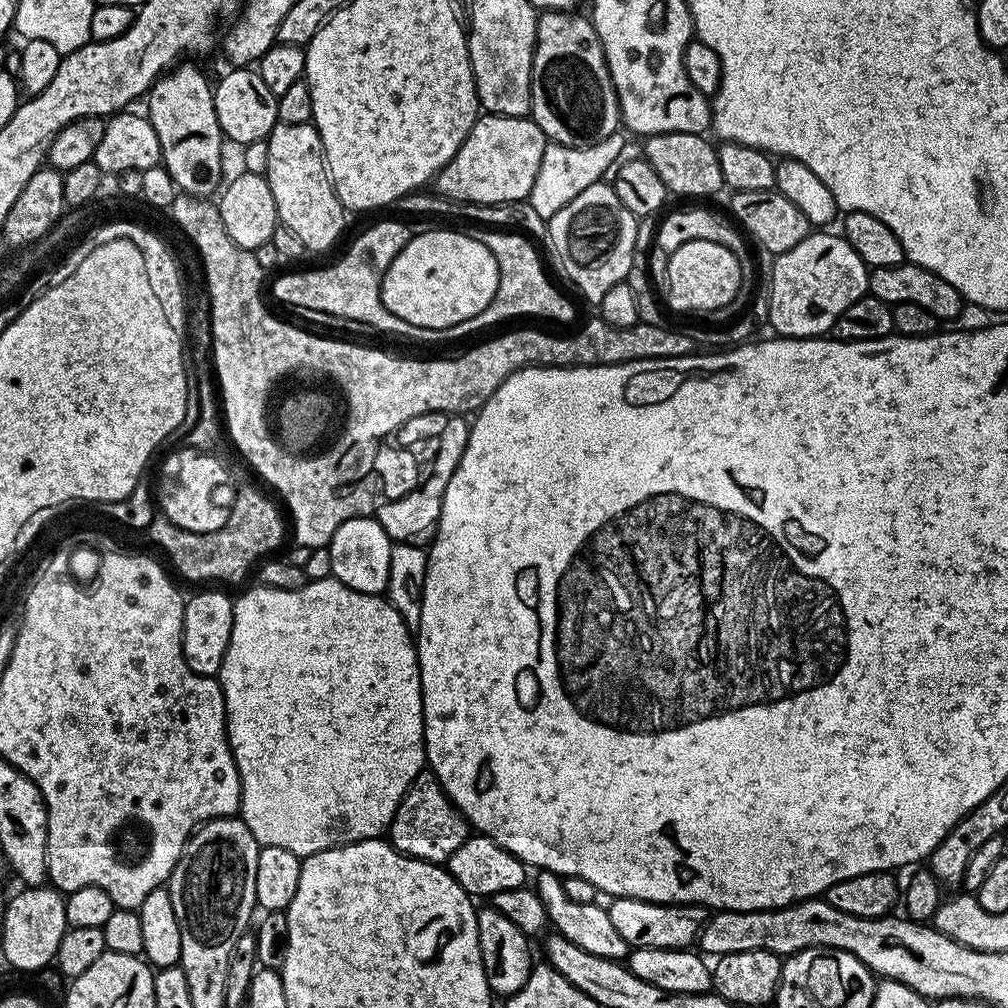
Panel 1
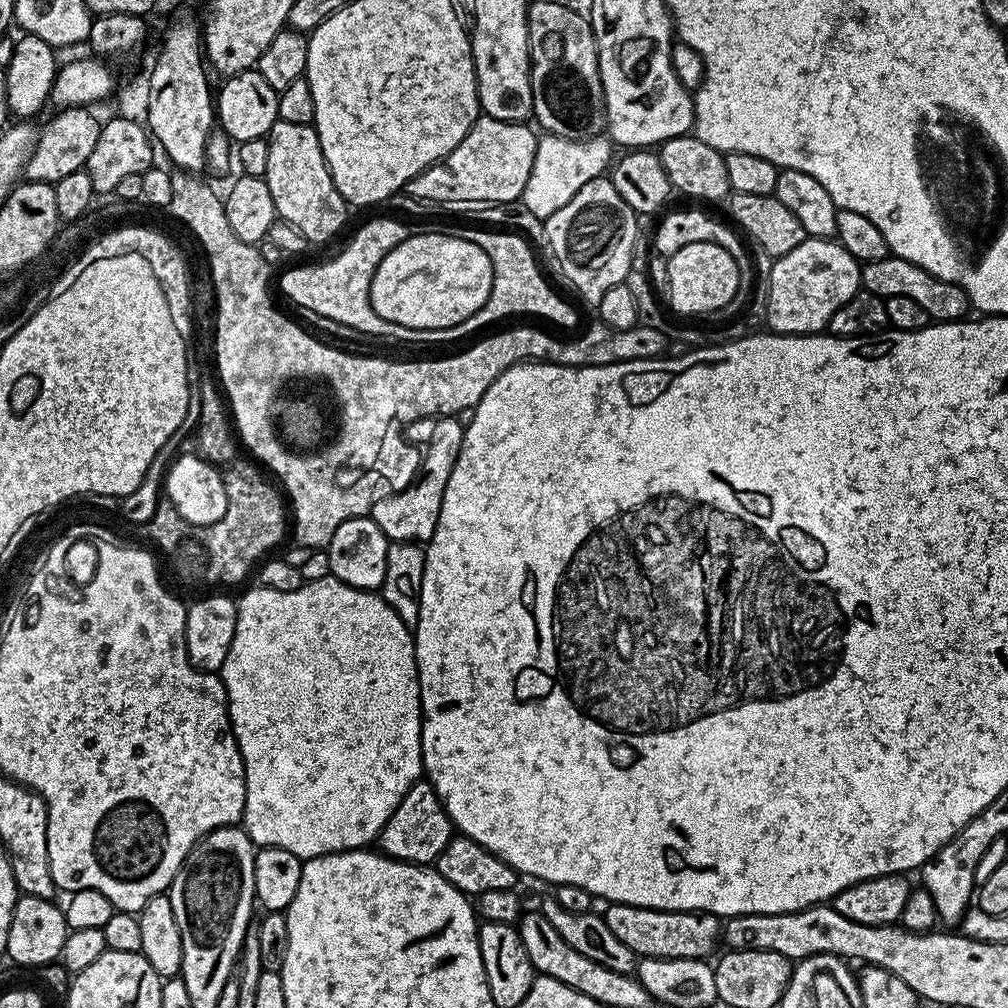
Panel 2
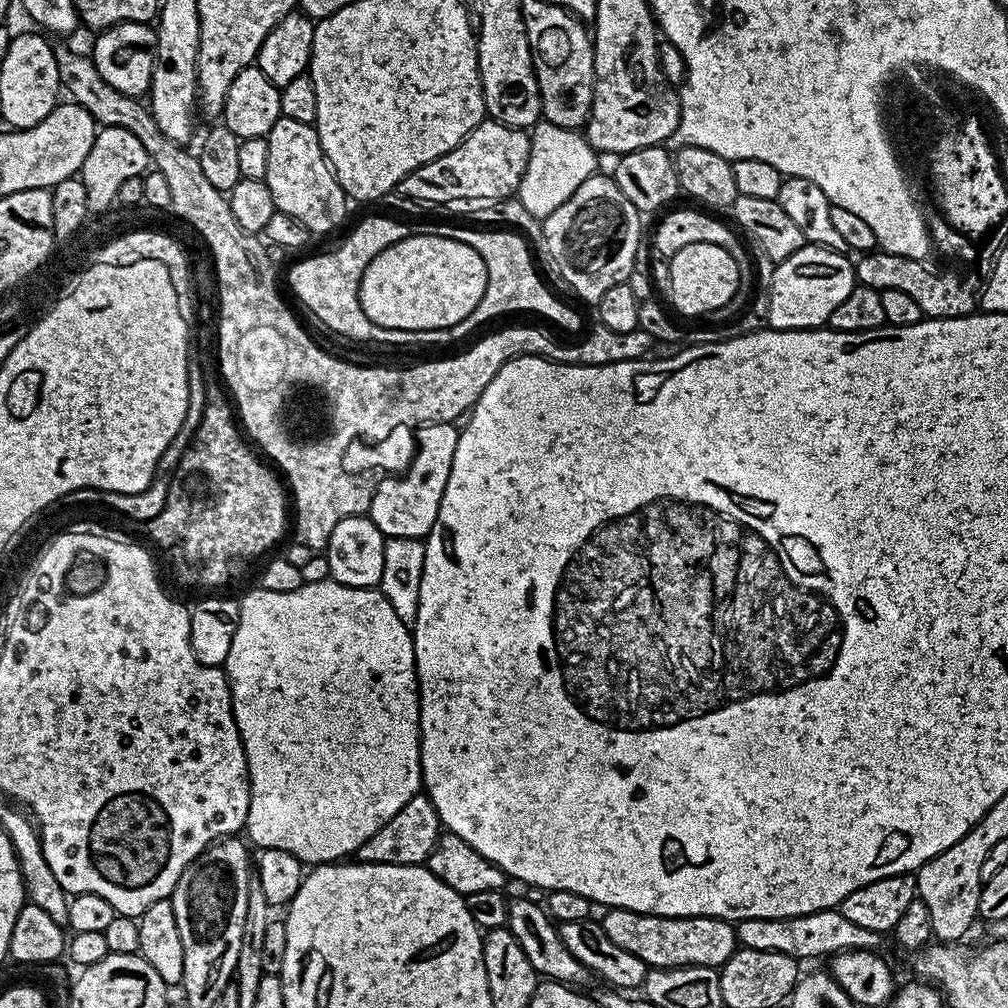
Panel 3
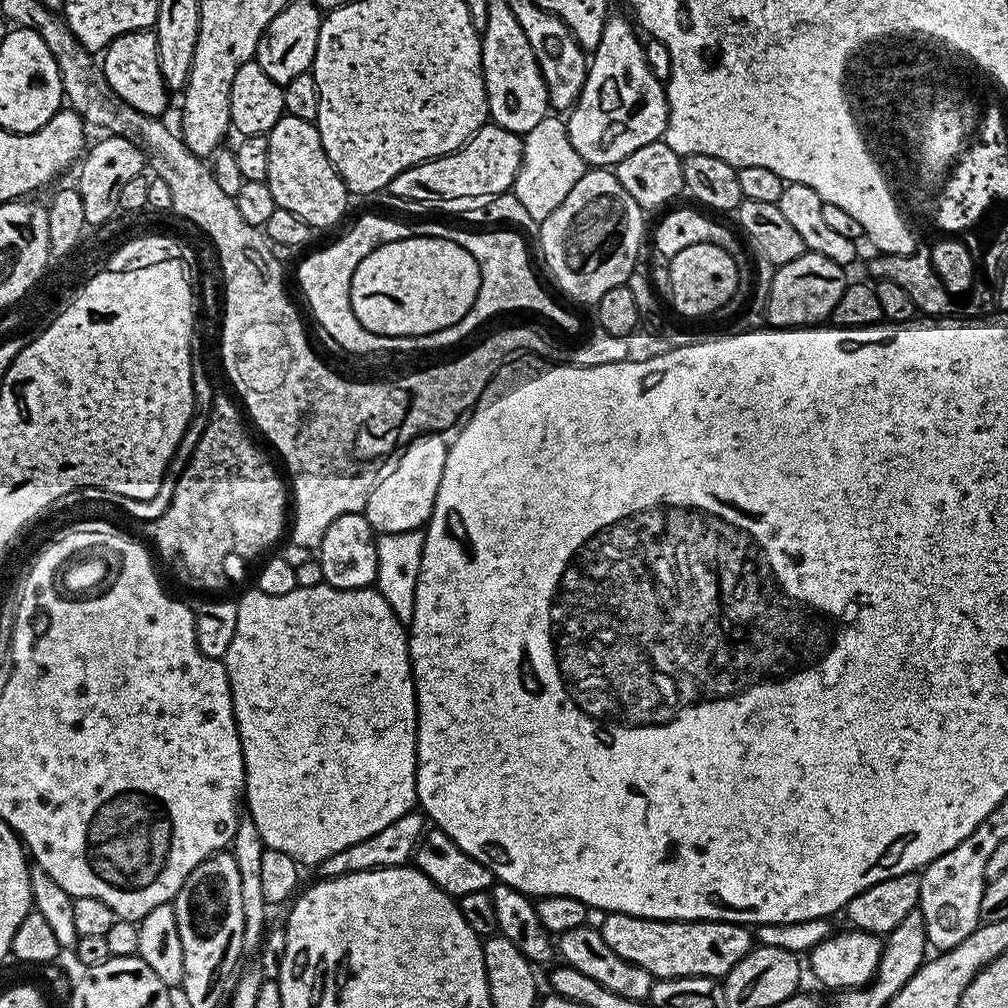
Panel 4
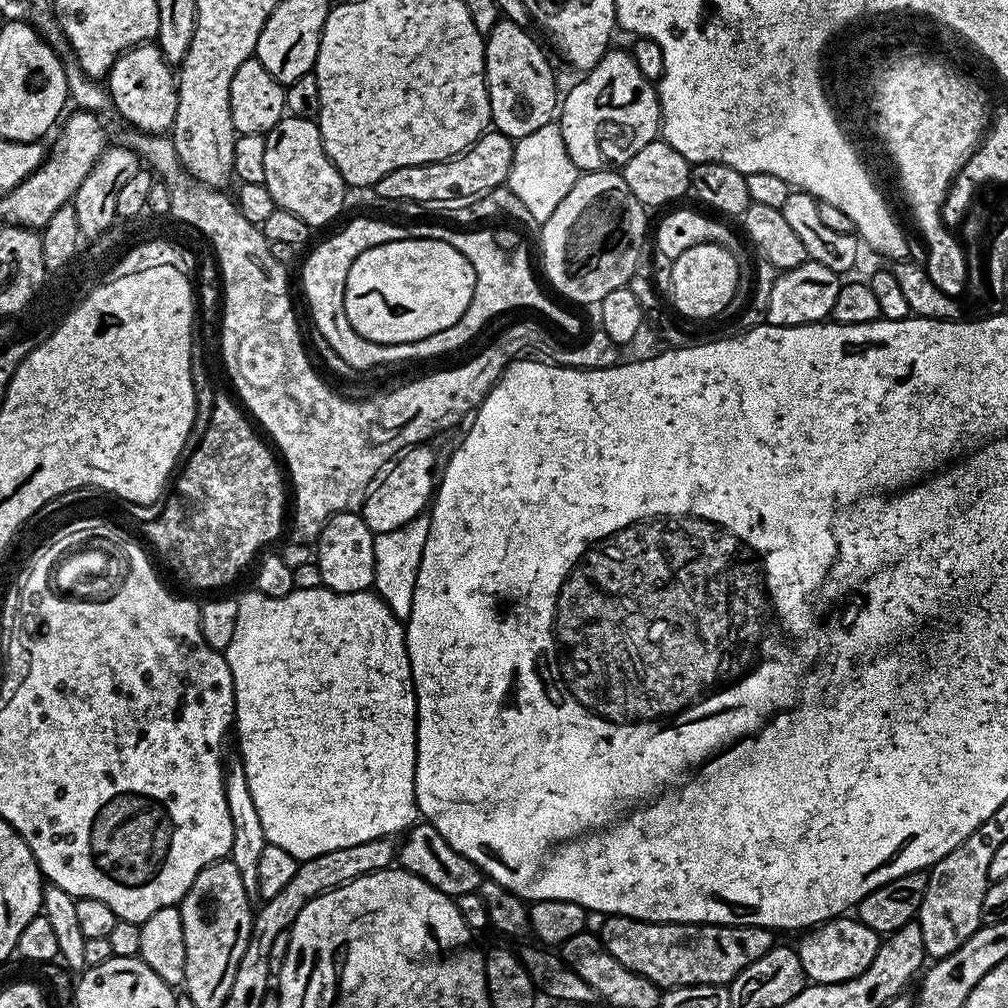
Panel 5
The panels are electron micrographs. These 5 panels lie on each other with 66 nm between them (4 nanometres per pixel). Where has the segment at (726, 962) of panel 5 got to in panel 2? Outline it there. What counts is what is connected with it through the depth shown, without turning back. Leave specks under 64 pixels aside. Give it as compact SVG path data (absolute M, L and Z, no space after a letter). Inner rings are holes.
M609 903L602 915L606 926L614 930L618 942L630 946L640 958L690 958L703 960L711 957L716 943L722 940L722 920L719 916L711 916L708 912L667 912L657 908L643 908L629 904Z

